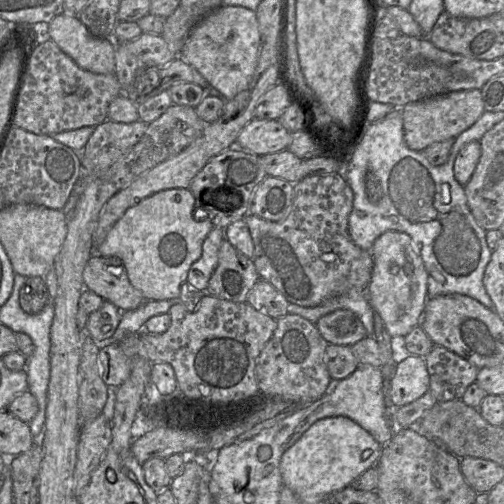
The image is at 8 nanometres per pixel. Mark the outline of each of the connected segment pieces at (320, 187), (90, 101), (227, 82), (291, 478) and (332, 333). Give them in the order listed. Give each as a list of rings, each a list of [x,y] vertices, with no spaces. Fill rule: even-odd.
[[[337,172],[305,176],[293,184],[293,199],[288,215],[281,221],[269,221],[248,213],[245,220],[254,244],[253,262],[261,279],[269,282],[289,303],[315,307],[329,298],[366,293],[373,271],[371,251],[357,246],[349,234],[349,215],[353,191]]]
[[[42,37],[38,39],[29,59],[14,126],[38,135],[51,135],[85,126],[96,127],[107,119],[110,103],[120,94],[122,89],[115,74],[96,74],[82,69],[54,41]]]
[[[220,5],[195,25],[179,56],[194,67],[210,86],[218,89],[227,101],[248,87],[256,69],[260,46],[256,12],[242,6]]]
[[[346,416],[325,417],[310,428],[282,455],[280,473],[283,485],[287,486],[301,500],[316,503],[324,496],[350,486],[364,471],[376,465],[382,445],[352,419]]]
[[[337,309],[322,316],[315,326],[328,343],[336,345],[351,346],[367,335],[360,319],[348,309]]]

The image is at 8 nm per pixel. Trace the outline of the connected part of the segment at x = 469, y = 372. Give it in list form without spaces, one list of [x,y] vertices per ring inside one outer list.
[[[434,345],[424,360],[429,374],[429,390],[435,395],[437,402],[461,399],[466,388],[475,383],[478,368],[441,345]]]

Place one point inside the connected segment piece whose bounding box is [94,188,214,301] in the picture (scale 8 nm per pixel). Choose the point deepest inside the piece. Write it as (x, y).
(157, 240)

